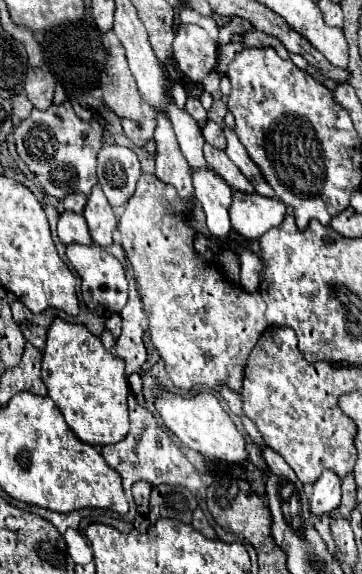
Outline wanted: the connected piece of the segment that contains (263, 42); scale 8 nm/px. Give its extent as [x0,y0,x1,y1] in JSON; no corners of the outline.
[244,30,288,58]

